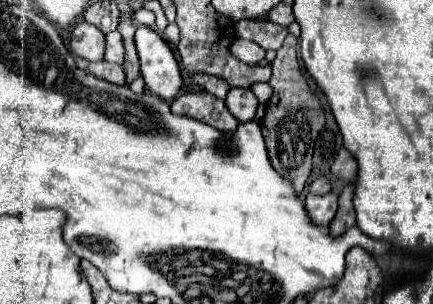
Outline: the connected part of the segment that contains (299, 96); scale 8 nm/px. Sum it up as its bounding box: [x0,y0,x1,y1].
[261,36,325,194]

